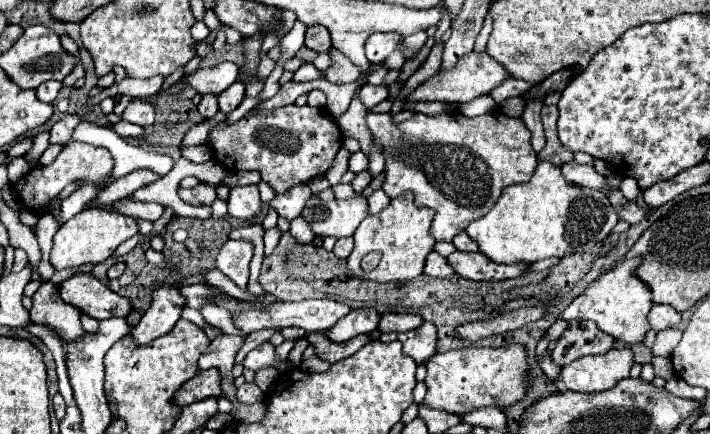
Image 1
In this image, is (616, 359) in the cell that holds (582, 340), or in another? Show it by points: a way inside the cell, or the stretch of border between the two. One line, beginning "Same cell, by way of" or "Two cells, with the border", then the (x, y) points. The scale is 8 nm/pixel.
Two cells, with the border (562, 369), (583, 356), (606, 354), (617, 345)

